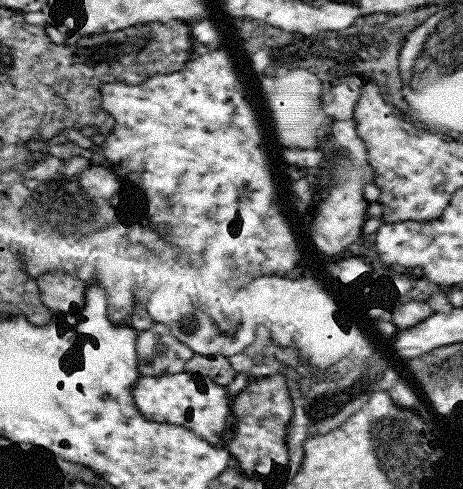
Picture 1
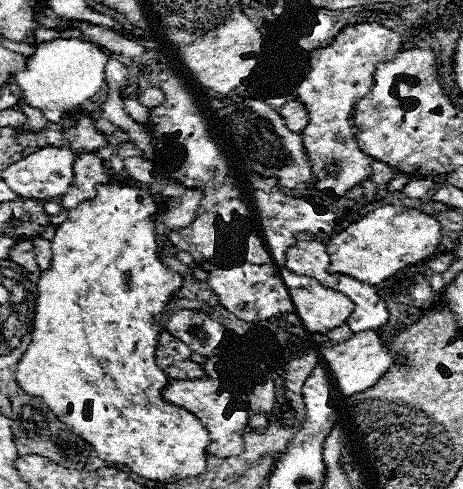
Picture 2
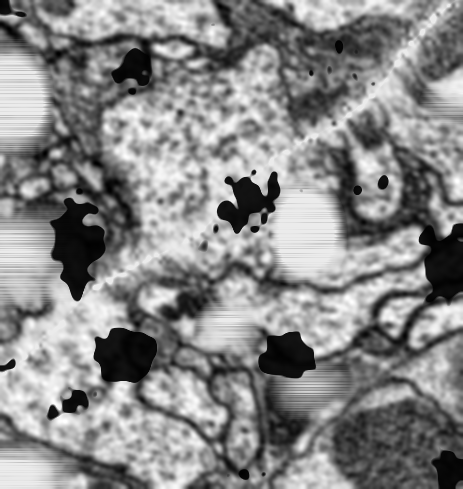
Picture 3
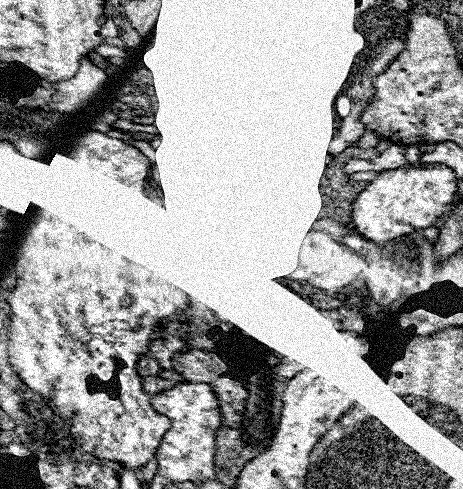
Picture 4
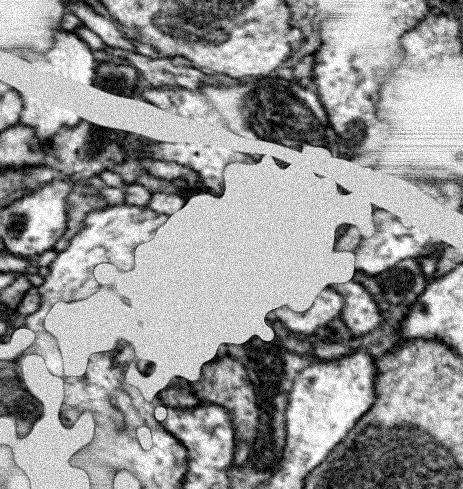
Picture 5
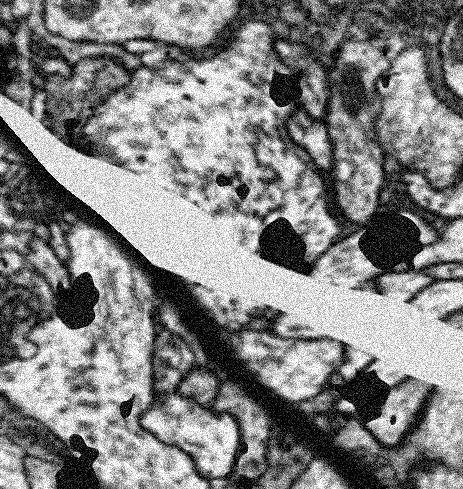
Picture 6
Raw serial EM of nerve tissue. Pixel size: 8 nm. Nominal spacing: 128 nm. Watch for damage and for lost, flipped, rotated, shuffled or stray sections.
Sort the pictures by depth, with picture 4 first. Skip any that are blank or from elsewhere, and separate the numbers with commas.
4, 5, 2, 6, 3, 1

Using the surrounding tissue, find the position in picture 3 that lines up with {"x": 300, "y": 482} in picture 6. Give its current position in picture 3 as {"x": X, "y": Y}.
{"x": 289, "y": 480}

